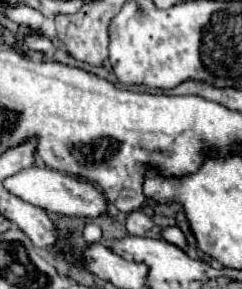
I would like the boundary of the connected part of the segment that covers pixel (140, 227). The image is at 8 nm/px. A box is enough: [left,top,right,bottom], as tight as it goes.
[126,210,154,236]

